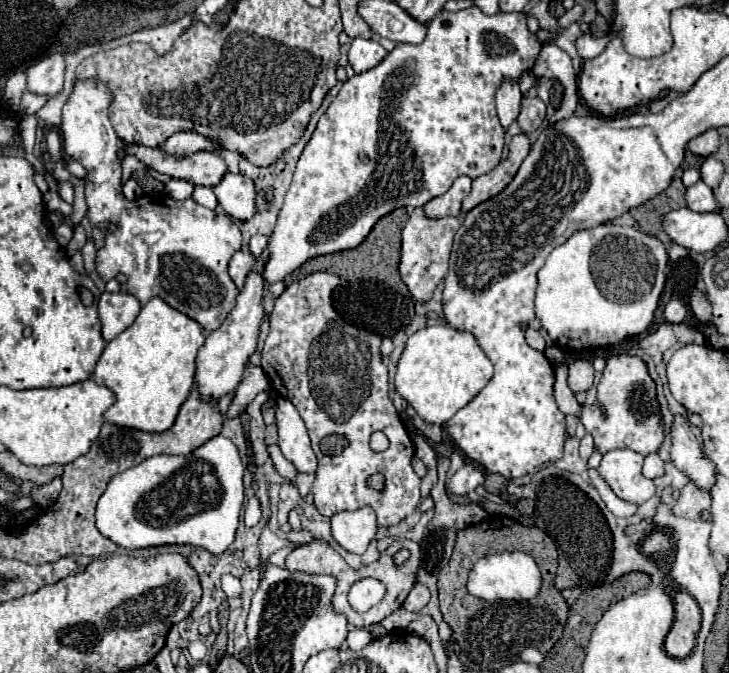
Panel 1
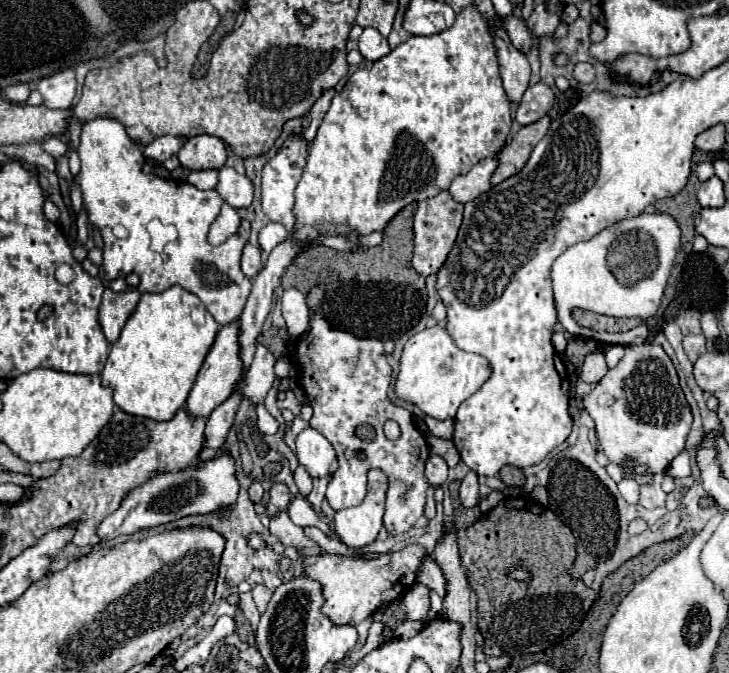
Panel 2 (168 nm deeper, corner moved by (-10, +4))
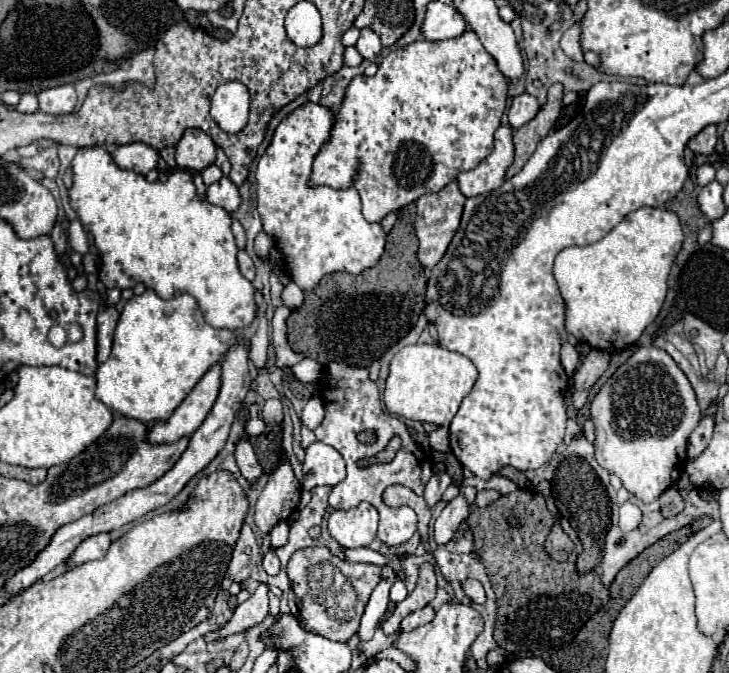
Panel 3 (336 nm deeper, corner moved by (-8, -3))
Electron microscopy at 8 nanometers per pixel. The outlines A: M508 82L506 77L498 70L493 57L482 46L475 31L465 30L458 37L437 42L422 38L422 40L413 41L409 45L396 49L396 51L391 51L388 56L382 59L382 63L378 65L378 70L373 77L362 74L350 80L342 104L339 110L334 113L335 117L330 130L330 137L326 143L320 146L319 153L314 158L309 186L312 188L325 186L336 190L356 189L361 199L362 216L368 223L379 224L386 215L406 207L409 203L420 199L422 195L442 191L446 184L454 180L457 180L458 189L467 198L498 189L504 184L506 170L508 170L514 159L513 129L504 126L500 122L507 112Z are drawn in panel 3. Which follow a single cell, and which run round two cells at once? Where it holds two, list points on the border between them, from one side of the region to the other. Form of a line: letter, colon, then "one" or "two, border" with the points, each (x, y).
A: two, border (501, 124), (493, 134), (492, 149), (472, 168), (461, 172), (457, 179)

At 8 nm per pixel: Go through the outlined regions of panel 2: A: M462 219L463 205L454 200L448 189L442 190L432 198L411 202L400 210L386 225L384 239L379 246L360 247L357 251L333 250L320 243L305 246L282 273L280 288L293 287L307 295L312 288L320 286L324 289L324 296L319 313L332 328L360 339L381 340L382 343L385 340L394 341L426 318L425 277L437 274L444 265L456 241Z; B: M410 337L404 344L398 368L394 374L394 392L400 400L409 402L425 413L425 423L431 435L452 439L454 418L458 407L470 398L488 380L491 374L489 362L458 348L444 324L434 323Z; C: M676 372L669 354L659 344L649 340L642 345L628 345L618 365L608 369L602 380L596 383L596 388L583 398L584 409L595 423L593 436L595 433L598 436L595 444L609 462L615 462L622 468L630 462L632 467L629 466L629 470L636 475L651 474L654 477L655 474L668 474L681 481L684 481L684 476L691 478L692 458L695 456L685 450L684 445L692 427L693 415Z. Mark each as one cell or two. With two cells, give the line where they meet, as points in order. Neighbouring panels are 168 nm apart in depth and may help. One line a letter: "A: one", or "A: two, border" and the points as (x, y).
A: two, border (417, 203), (412, 218), (413, 248), (410, 262), (424, 277)
B: two, border (426, 415), (436, 419), (453, 419)
C: two, border (684, 450), (667, 466), (666, 473)

